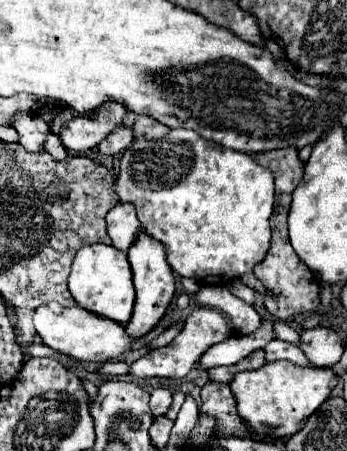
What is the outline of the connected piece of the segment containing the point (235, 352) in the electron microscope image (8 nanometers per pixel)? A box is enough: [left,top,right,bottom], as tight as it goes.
[200,319,274,369]

